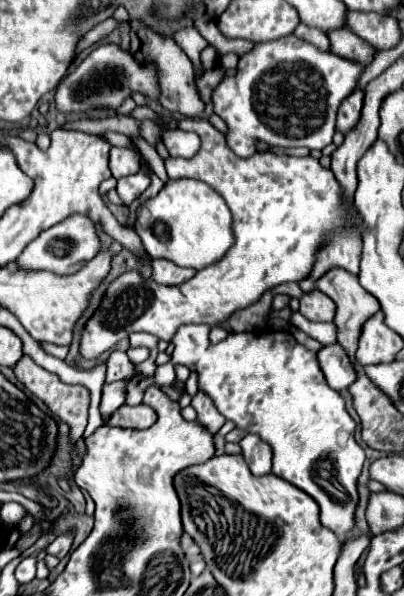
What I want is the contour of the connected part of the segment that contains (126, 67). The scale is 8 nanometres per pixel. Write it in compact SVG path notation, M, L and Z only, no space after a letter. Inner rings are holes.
M102 44L96 50L92 50L80 66L70 72L62 84L56 90L56 106L60 112L84 112L98 106L118 108L124 98L128 98L132 92L142 92L150 98L158 98L158 80L154 66L142 66L134 60L132 54L124 52L120 46L114 44Z

